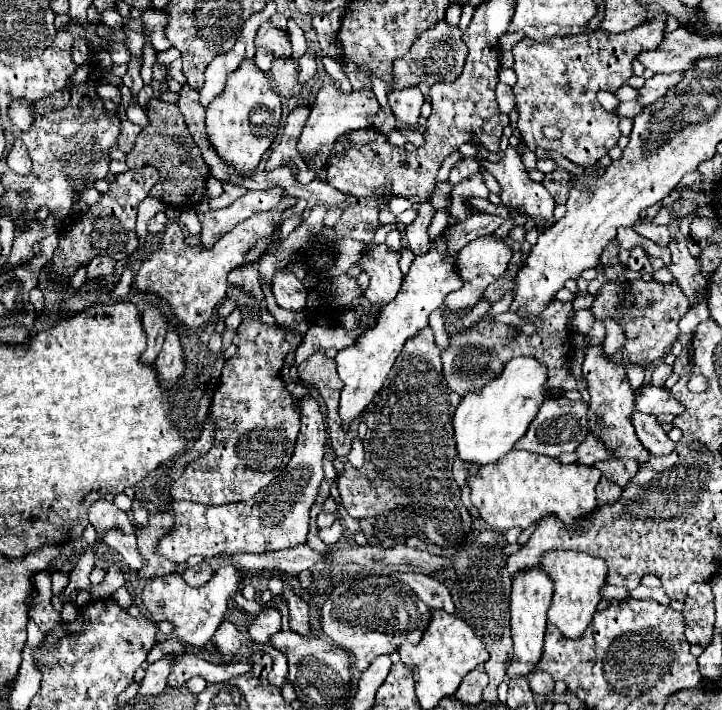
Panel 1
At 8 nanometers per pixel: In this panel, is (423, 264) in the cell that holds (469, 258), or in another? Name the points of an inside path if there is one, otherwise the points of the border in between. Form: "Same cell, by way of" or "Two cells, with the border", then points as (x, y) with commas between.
Two cells, with the border (443, 308), (446, 297), (450, 293), (461, 289), (461, 286), (464, 286), (463, 277), (460, 277), (459, 257), (457, 254)

